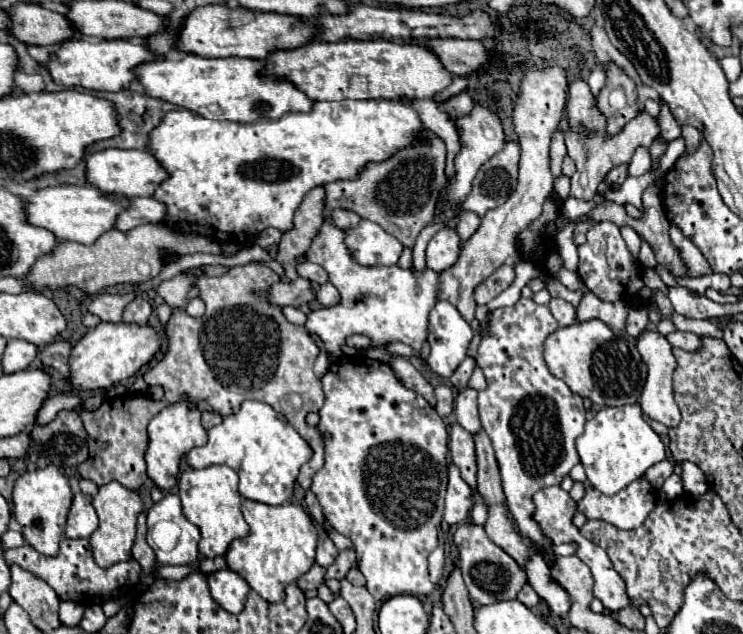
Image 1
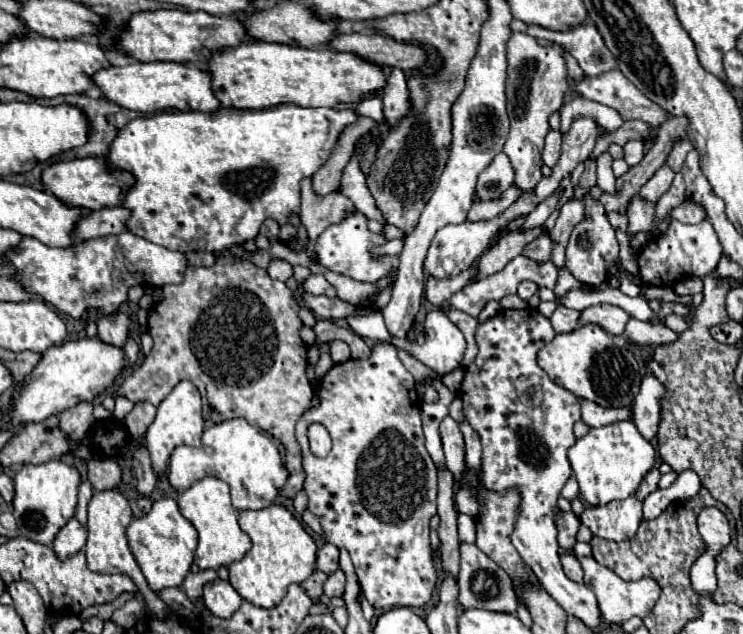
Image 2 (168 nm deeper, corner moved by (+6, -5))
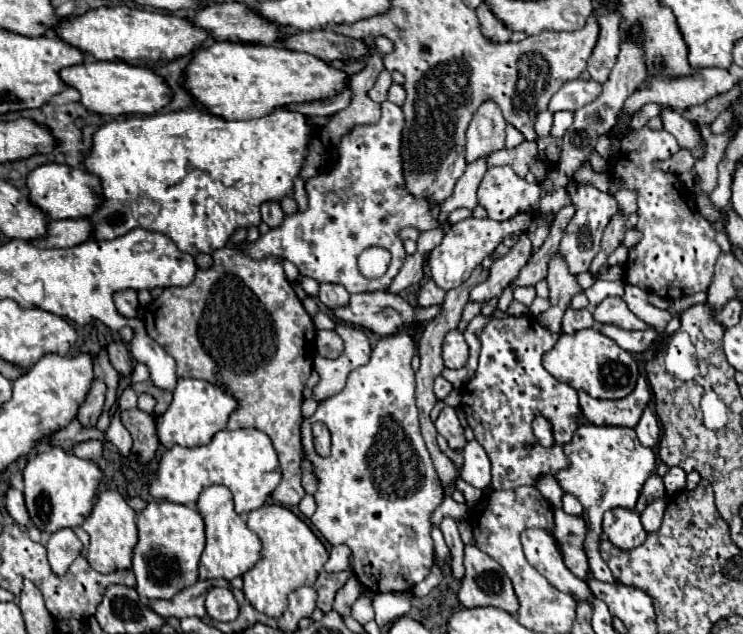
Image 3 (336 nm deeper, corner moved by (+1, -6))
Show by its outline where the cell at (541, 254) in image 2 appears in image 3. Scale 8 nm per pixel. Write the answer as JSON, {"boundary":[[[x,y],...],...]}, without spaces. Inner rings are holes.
{"boundary":[[[522,234],[518,238],[518,242],[510,248],[510,252],[490,266],[488,278],[470,290],[468,300],[470,302],[484,302],[494,296],[502,296],[502,290],[516,278],[518,270],[528,262],[530,250],[532,250],[532,244],[530,244],[528,236]]]}

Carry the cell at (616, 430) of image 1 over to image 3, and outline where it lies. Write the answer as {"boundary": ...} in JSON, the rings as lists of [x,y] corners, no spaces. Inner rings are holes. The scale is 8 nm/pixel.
{"boundary":[[[584,424],[574,432],[570,444],[566,444],[566,458],[570,464],[568,468],[562,468],[562,472],[558,472],[556,476],[558,486],[562,488],[562,492],[574,494],[584,506],[586,516],[588,516],[586,554],[588,554],[590,570],[594,578],[612,584],[616,580],[598,552],[598,546],[600,546],[598,536],[602,532],[602,514],[610,508],[634,508],[646,478],[656,470],[656,456],[650,448],[638,442],[636,432],[632,428]]]}

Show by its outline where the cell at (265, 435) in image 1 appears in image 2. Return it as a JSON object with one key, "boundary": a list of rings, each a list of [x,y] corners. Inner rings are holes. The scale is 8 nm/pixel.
{"boundary":[[[243,417],[227,419],[205,429],[201,447],[183,445],[171,453],[167,479],[177,491],[191,487],[195,481],[207,475],[229,483],[235,509],[265,509],[273,505],[275,497],[281,493],[281,487],[289,479],[281,443],[261,427],[247,423]]]}

